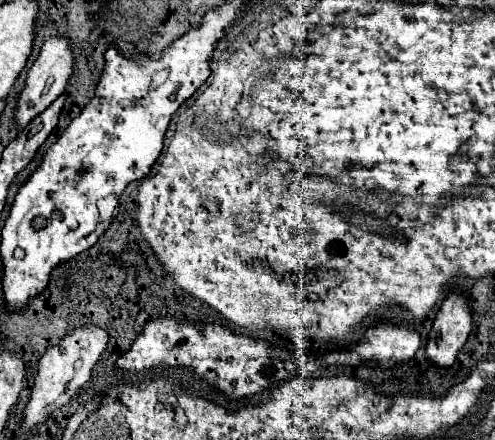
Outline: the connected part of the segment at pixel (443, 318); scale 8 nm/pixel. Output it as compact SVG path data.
M452 293L442 303L426 343L426 357L440 369L454 365L460 349L464 347L472 329L472 317L468 301Z

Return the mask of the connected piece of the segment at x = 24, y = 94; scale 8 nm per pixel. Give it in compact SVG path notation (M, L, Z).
M50 37L48 41L44 41L34 65L28 71L26 83L18 95L18 105L14 111L16 129L24 129L36 115L40 115L52 101L56 101L64 93L70 75L72 75L72 53L68 41L62 37Z

